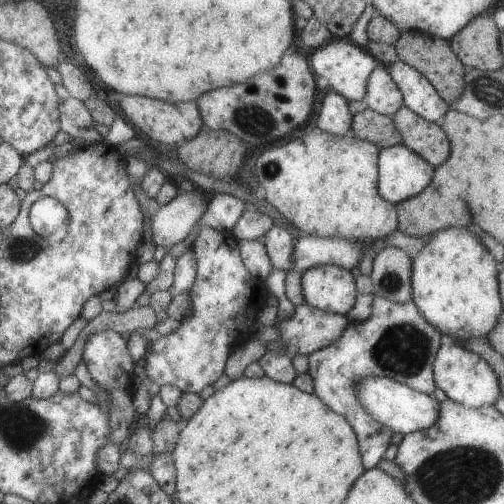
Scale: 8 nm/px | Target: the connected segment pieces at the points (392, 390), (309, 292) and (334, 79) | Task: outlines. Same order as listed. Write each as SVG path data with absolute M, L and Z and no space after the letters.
M366 377L358 382L357 399L359 403L362 403L374 420L390 427L393 432L402 432L405 435L426 430L438 422L439 402L433 394L424 394L388 377Z
M320 265L302 272L305 302L325 313L345 315L357 301L354 274L338 265Z
M333 37L328 44L317 48L310 56L310 64L316 78L326 78L332 91L347 98L348 101L362 100L366 96L367 82L370 73L380 65L366 47L362 47L351 38L339 39Z

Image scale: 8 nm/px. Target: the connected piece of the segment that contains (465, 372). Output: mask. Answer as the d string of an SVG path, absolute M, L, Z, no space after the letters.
M460 343L441 345L433 362L433 375L436 386L441 388L449 399L471 409L492 406L502 395L499 378L486 359L464 348Z

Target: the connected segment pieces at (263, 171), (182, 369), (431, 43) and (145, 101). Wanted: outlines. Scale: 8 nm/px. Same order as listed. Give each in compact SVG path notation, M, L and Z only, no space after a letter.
M308 130L307 138L293 136L290 142L270 146L256 162L256 176L266 190L266 200L288 222L304 235L315 237L342 237L360 240L385 239L399 230L396 205L384 200L378 190L379 148L370 141L354 134L333 135L327 132Z
M205 226L193 242L192 246L193 251L195 252L197 258L197 275L194 286L191 288L189 295L192 301L192 310L193 313L190 317L185 318L181 322L181 327L172 334L162 335L160 339L154 341L149 346L149 351L146 353L146 370L147 376L152 382L156 382L160 387L162 385L171 384L180 388L183 393L199 393L204 390L209 384L214 384L222 374L225 373L225 366L227 363L227 358L230 356L230 353L234 350L234 348L238 348L238 346L242 346L244 342L248 341L256 333L256 326L258 324L257 317L259 313L262 311L265 305L265 300L268 295L270 295L267 286L265 285L265 281L263 279L256 278L249 270L246 268L244 261L241 257L241 252L239 249L239 242L236 240L235 236L231 231L221 231L216 229L211 229L208 226Z
M406 31L395 44L399 59L421 72L436 87L439 95L446 104L455 103L465 89L465 67L462 61L454 54L451 42L446 39L436 39L432 35L420 31Z
M120 94L120 110L124 116L148 138L156 140L163 144L177 144L181 147L187 140L193 139L203 127L203 118L201 117L197 103L167 103L160 99L151 99L141 96L124 96Z

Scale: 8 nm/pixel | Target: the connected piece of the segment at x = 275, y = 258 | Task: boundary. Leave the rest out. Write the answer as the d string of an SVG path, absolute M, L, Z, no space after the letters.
M279 226L273 227L265 234L264 246L272 261L274 269L292 271L295 268L293 259L295 239L287 230Z

